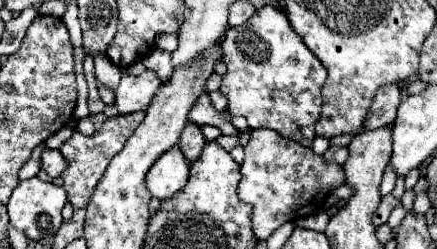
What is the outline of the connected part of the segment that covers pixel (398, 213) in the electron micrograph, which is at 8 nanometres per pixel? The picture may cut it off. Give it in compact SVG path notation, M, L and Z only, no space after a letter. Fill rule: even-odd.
M400 203L393 209L391 215L387 221L387 225L396 232L398 225L402 222L402 219L406 216L406 210L400 205Z

